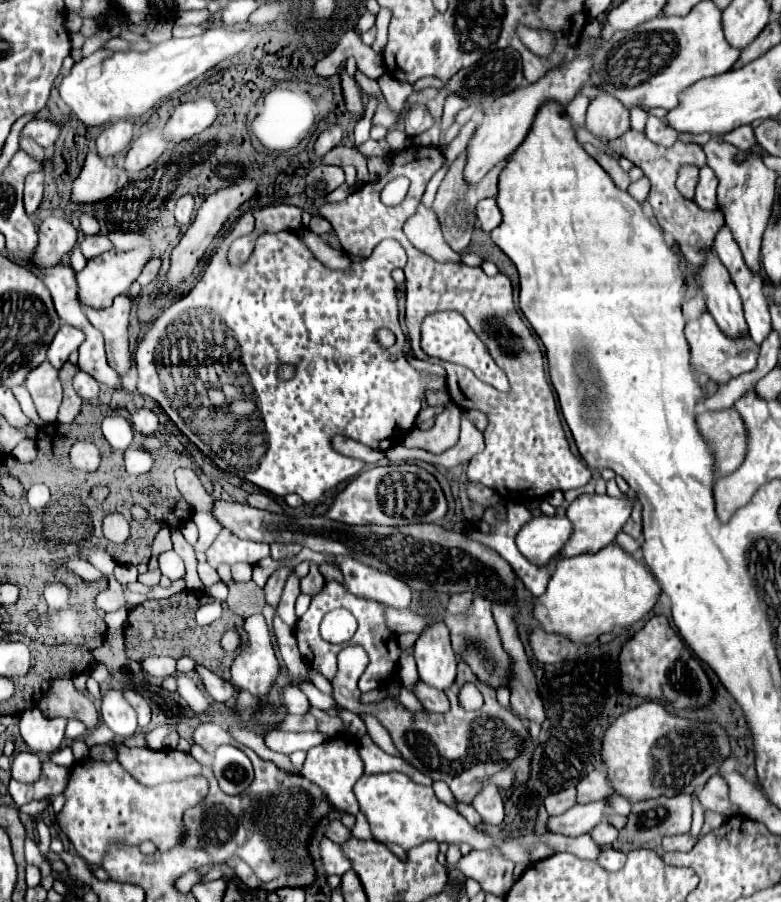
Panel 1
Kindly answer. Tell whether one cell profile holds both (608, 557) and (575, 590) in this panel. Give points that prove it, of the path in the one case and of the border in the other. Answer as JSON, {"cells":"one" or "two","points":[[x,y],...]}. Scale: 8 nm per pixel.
{"cells":"one","points":[[591,577]]}

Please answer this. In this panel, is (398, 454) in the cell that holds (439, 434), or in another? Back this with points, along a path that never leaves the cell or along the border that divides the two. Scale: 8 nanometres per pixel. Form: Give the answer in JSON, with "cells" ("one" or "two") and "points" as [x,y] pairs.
{"cells":"two","points":[[401,444],[403,446],[406,446],[407,448],[425,449],[426,451],[429,451],[433,457]]}

